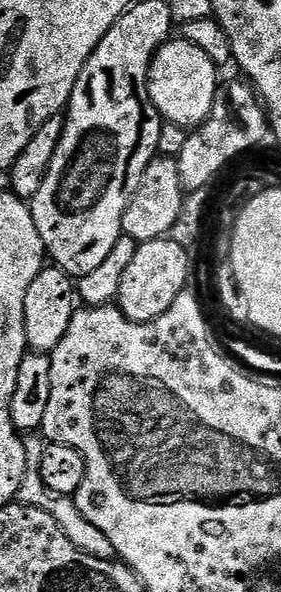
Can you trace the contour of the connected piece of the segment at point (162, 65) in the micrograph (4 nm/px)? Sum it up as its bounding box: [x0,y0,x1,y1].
[148,38,218,130]

